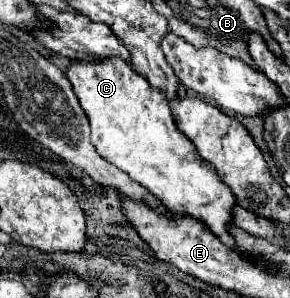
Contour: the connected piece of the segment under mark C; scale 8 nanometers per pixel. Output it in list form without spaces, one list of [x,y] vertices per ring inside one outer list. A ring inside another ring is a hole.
[[[122,59],[74,63],[66,75],[88,115],[92,129],[90,137],[98,153],[156,195],[174,215],[194,217],[208,225],[226,247],[238,247],[236,239],[228,231],[236,199],[232,197],[230,187],[220,181],[216,169],[208,161],[204,163],[204,159],[200,159],[192,141],[184,139],[186,135],[180,135],[164,95],[152,91],[148,81],[134,73],[134,69]]]

